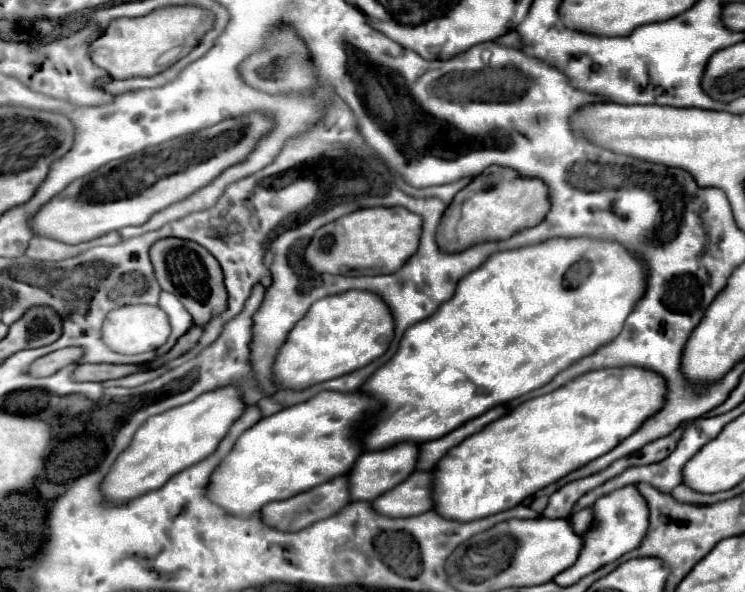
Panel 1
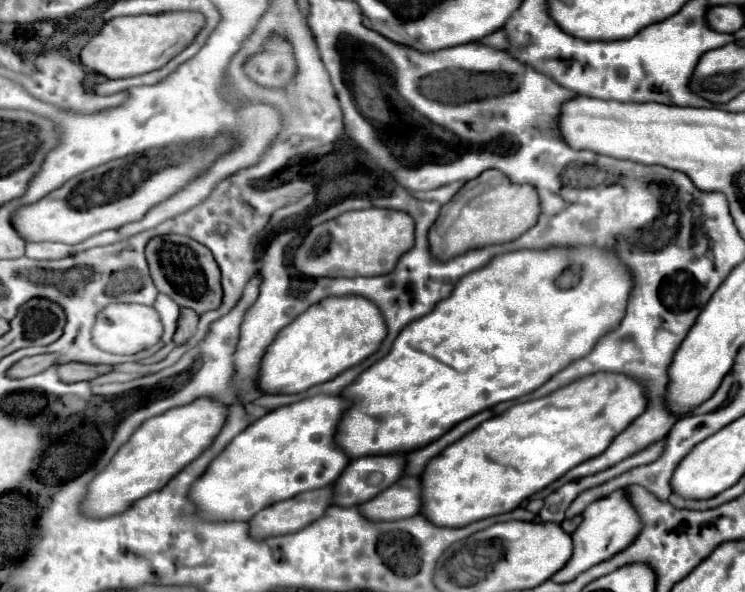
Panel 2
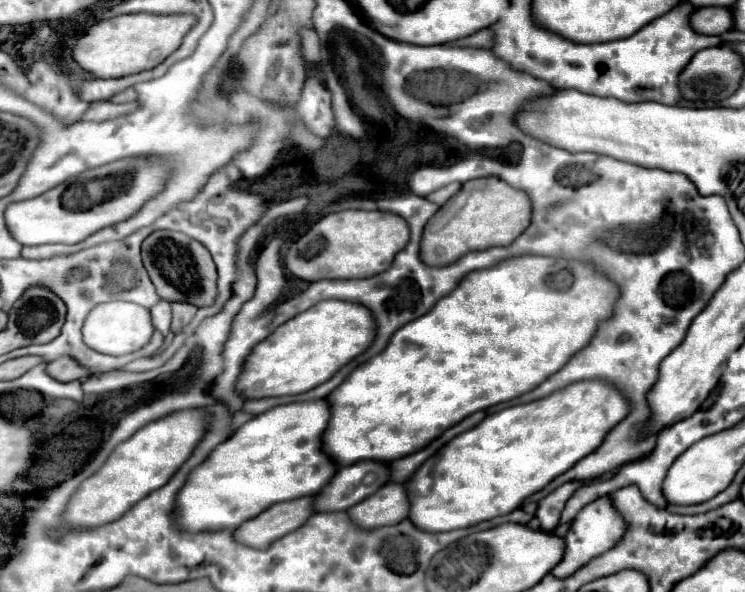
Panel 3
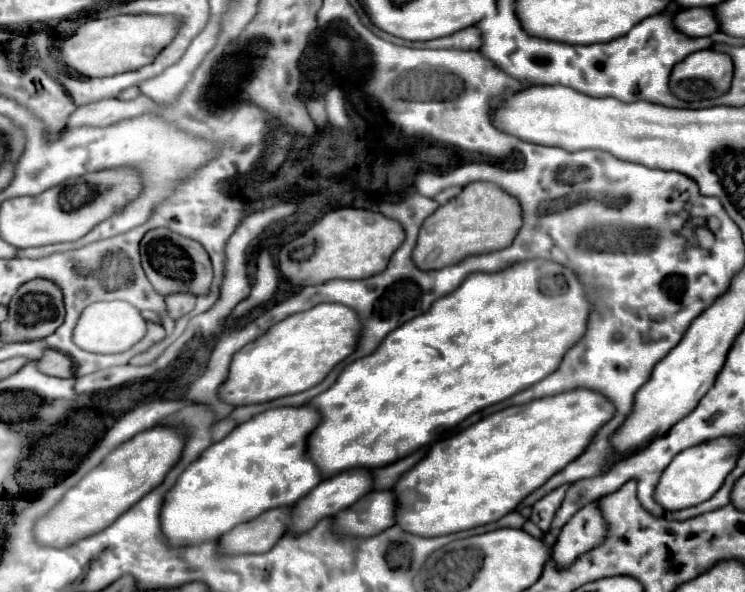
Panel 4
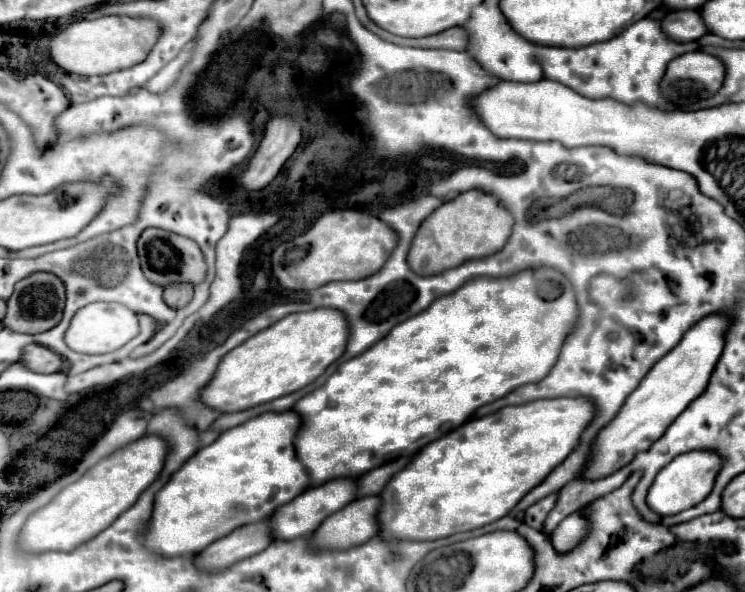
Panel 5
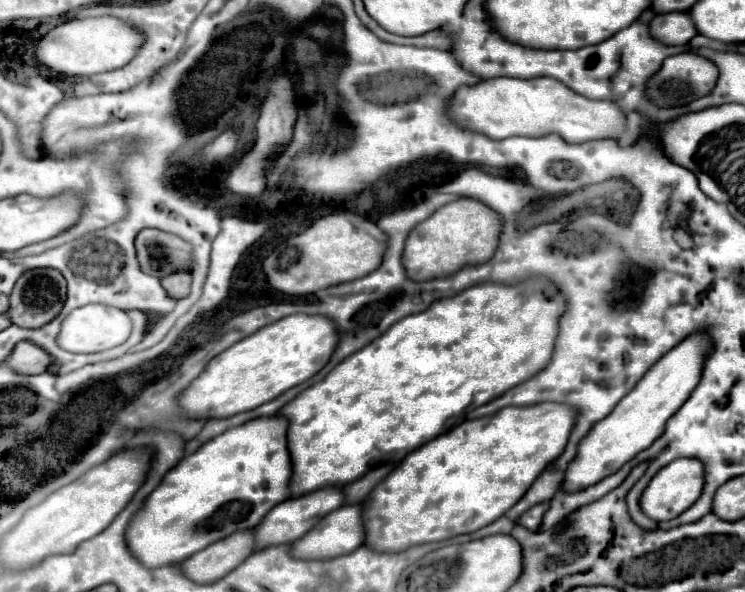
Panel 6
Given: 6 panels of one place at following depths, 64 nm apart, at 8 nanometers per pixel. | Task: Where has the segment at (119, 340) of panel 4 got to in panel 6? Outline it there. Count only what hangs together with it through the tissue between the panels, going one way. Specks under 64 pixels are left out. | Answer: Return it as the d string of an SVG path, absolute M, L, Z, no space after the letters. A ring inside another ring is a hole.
M88 304L68 314L68 318L62 324L58 344L68 352L82 352L82 354L104 352L126 342L130 332L132 332L132 320L124 310L114 306L104 306L104 304Z

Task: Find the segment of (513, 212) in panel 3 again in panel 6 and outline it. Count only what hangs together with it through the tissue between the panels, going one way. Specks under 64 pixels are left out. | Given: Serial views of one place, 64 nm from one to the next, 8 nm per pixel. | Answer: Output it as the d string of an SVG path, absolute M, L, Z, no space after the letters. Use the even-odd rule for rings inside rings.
M462 196L454 202L448 202L446 206L436 210L428 220L420 222L410 232L410 236L406 240L406 248L404 248L404 258L402 258L408 278L424 282L424 280L432 280L432 278L440 278L440 276L446 276L450 272L456 272L466 264L480 264L480 262L490 260L492 254L496 252L496 246L498 246L498 240L502 234L500 224L502 224L502 216L496 214L492 208L488 208L484 202L480 202L476 198Z

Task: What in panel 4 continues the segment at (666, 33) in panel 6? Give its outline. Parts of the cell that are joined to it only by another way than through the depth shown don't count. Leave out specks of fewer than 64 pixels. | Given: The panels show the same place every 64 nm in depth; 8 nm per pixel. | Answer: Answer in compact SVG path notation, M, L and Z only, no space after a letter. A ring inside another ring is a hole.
M686 8L680 10L674 18L674 24L684 32L686 36L712 36L720 30L716 12L712 8Z

